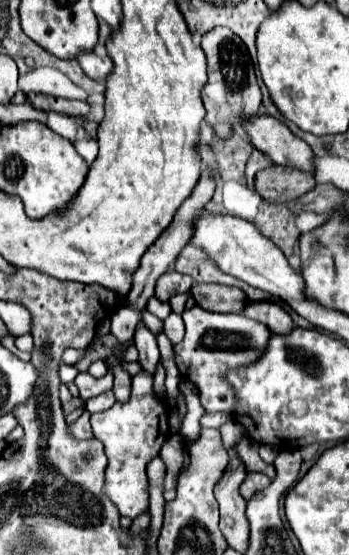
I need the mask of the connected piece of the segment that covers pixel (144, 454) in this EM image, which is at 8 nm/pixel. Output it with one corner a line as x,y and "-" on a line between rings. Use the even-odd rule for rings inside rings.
138,373
132,377
132,393
130,401
126,405
114,403
110,409
92,415
92,429
94,437
104,445
106,457
108,457
108,467
106,467
106,495
114,501
122,517
136,519
138,515
148,511
148,477
146,477
146,465
158,457
162,443
170,435
170,425
168,425
168,407
154,395
152,391
152,375
148,373

